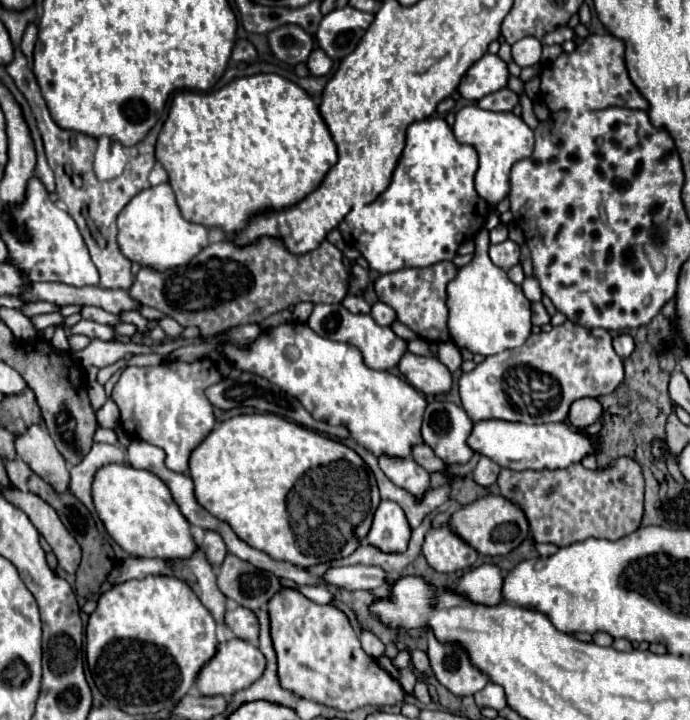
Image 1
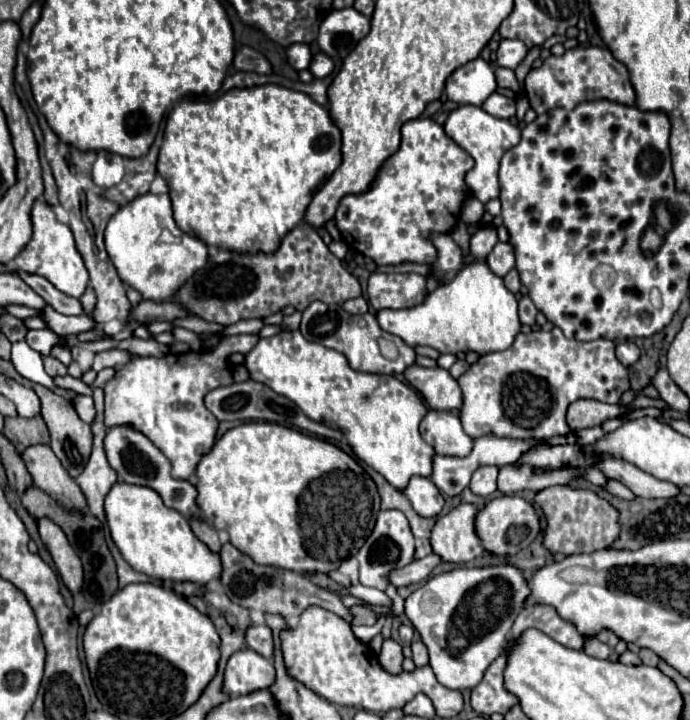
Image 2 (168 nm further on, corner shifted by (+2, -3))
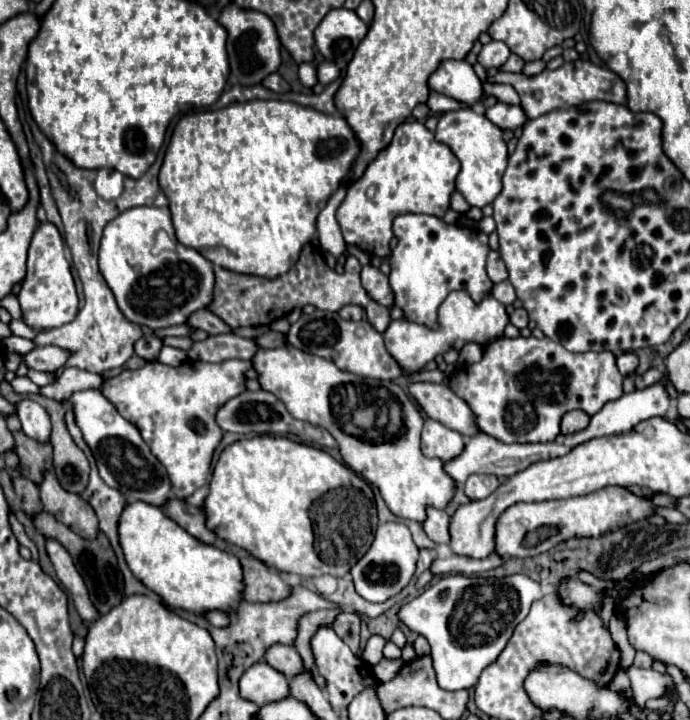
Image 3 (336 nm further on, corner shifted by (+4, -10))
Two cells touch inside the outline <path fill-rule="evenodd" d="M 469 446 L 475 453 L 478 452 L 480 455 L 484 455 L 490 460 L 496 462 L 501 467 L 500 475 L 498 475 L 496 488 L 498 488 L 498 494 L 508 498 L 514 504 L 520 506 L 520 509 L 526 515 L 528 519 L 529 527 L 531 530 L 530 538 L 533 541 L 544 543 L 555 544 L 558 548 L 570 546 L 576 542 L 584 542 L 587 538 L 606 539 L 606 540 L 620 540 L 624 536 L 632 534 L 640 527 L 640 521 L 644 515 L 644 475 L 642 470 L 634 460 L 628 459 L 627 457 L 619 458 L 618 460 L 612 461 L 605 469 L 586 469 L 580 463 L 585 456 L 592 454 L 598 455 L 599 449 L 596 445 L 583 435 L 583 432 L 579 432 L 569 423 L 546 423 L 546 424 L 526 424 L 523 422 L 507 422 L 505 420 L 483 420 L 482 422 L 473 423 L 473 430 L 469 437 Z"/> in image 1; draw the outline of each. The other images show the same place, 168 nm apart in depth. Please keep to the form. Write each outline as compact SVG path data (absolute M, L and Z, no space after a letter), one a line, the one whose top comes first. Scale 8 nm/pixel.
M483 420L473 423L469 446L475 453L484 455L496 462L501 469L556 470L582 462L585 456L598 455L596 445L569 423L526 424L505 420Z
M627 457L612 461L605 469L586 469L581 463L556 470L523 470L501 469L496 488L498 494L508 498L520 509L528 519L533 541L555 544L558 548L570 546L576 542L584 542L587 538L620 540L632 534L640 527L644 515L644 475L634 460Z

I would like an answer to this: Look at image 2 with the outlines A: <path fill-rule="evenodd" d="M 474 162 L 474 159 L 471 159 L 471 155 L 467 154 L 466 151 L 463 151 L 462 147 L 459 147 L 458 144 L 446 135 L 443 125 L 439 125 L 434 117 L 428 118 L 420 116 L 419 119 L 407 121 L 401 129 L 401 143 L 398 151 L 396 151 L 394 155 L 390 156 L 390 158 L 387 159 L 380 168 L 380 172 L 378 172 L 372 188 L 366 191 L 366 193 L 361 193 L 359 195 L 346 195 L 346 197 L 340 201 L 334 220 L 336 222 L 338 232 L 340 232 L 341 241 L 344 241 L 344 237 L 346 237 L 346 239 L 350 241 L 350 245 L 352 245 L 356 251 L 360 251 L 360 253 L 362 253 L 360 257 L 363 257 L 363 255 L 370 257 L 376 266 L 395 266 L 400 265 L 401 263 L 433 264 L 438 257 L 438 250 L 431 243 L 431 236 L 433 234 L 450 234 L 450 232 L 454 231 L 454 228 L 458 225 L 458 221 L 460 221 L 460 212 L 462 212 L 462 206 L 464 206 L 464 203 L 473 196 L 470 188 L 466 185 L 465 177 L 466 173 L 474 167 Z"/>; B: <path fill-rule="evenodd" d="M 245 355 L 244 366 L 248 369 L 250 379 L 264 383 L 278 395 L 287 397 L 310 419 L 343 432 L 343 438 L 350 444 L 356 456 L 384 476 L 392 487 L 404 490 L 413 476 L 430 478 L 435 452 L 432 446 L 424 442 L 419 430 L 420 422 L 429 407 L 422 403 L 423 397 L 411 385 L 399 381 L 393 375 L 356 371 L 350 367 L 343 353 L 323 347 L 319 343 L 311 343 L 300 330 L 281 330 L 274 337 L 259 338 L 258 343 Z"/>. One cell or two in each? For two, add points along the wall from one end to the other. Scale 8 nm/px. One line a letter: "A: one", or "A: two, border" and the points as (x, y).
A: one
B: one

